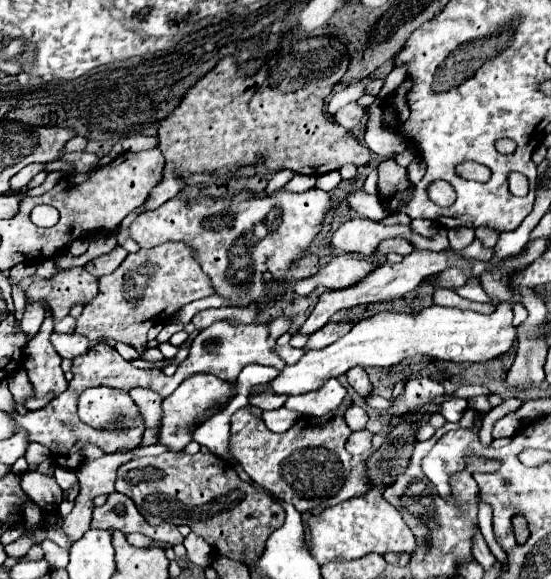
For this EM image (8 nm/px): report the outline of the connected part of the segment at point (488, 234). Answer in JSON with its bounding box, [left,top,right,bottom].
[475,226,499,246]

